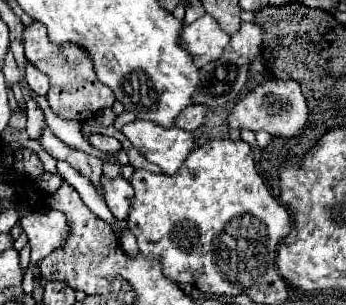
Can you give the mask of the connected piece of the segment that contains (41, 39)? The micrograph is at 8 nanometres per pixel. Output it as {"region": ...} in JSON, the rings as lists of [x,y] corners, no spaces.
{"region":[[[33,21],[23,33],[25,41],[25,57],[29,59],[31,65],[35,65],[39,71],[43,71],[49,81],[49,105],[51,109],[61,117],[61,119],[73,119],[79,123],[85,123],[93,119],[101,109],[107,109],[113,105],[115,95],[107,85],[103,85],[93,71],[91,61],[87,61],[87,55],[83,49],[75,49],[75,45],[51,45],[47,39],[47,29],[39,21]]]}

